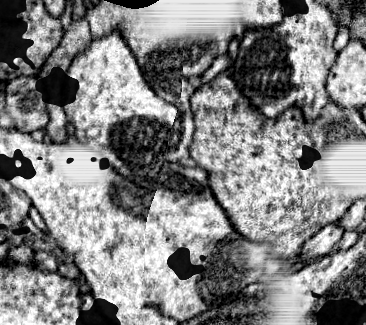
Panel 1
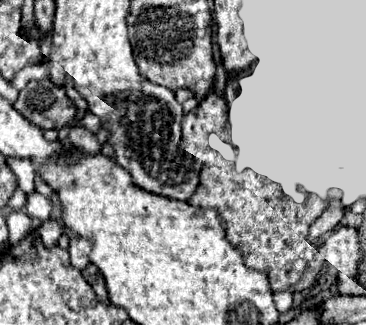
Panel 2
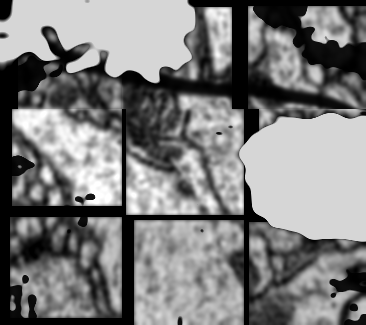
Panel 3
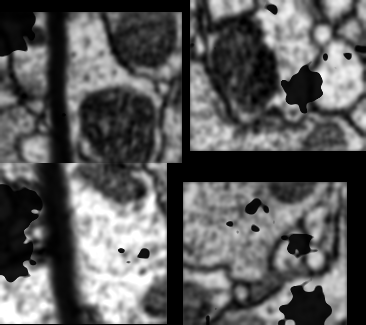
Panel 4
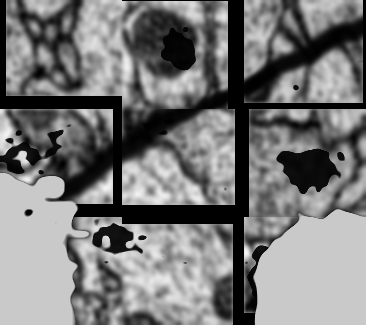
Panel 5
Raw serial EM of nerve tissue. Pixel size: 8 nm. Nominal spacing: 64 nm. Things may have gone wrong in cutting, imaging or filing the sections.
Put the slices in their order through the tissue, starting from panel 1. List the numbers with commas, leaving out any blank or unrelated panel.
1, 4, 3, 2, 5

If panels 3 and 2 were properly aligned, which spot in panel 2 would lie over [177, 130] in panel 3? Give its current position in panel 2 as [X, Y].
[191, 188]

